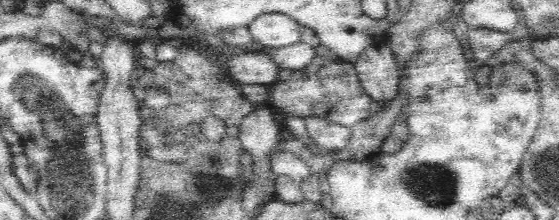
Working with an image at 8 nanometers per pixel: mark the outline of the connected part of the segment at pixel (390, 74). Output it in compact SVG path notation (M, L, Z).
M382 42L374 44L354 62L366 96L376 104L388 104L400 94L402 68L398 66L392 50Z

